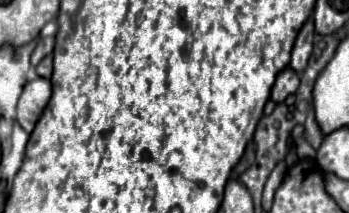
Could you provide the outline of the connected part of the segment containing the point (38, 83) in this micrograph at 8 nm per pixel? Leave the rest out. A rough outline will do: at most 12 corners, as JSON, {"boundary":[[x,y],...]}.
{"boundary":[[50,79],[24,85],[18,123],[32,133],[52,95]]}

